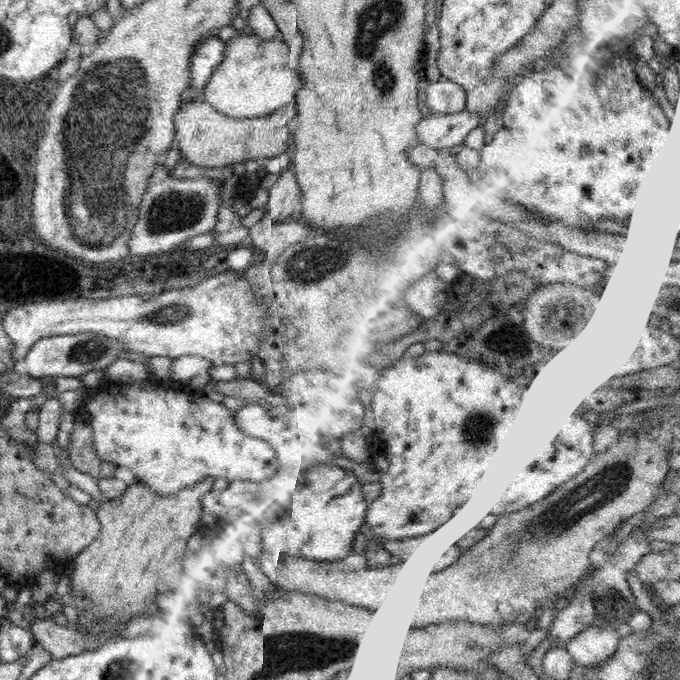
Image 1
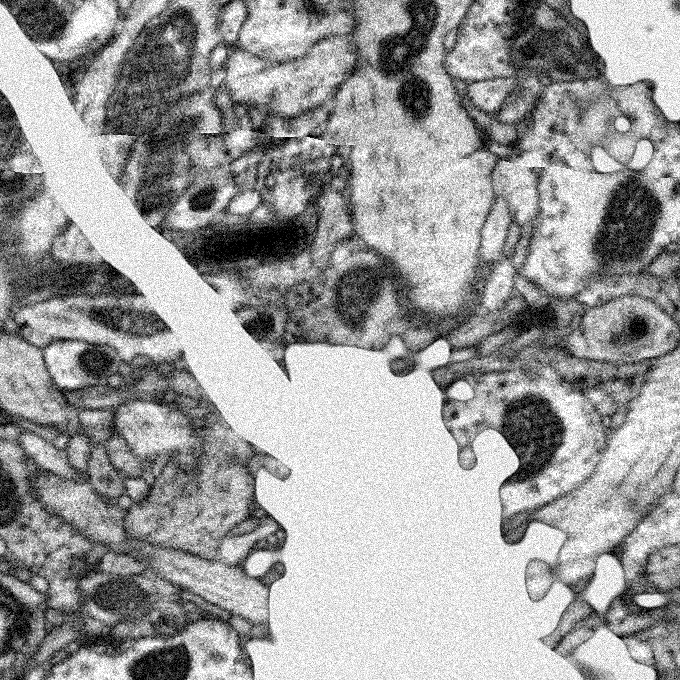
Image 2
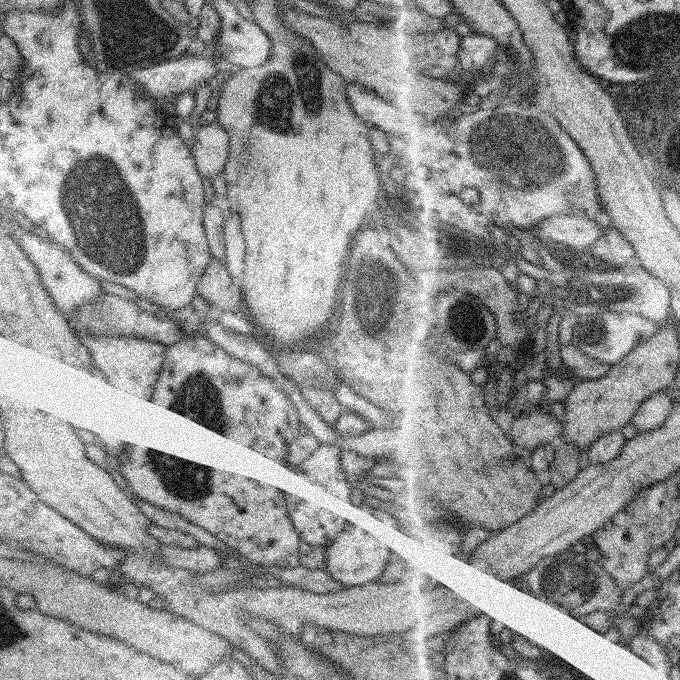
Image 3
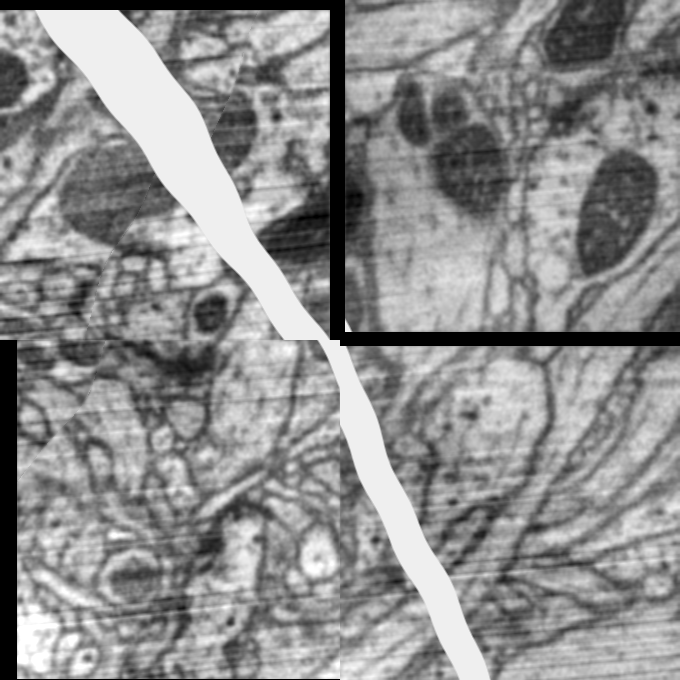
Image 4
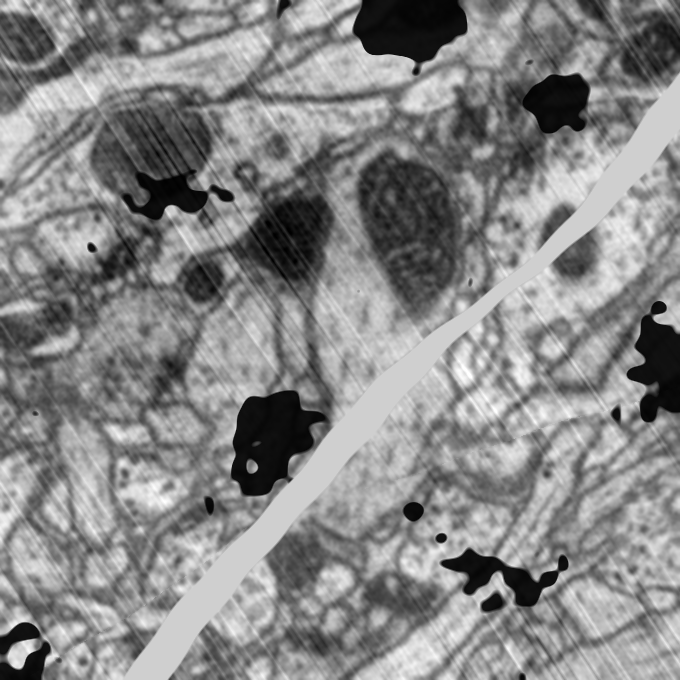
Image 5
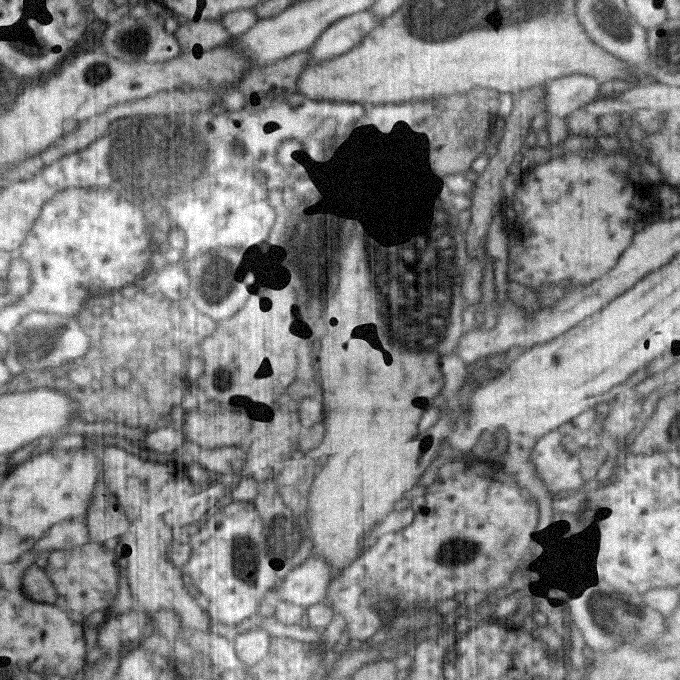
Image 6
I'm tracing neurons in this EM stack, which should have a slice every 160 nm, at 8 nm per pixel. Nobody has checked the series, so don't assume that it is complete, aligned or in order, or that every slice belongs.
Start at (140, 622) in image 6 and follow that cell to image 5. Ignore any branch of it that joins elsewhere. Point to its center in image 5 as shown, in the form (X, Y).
(75, 663)

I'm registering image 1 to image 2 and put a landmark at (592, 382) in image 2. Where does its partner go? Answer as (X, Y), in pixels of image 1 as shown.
(534, 366)

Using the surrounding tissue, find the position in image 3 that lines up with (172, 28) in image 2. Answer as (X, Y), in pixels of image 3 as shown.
(522, 58)

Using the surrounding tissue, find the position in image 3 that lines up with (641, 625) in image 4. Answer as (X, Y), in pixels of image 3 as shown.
(48, 637)

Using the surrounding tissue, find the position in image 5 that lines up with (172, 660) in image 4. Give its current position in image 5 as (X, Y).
(190, 671)

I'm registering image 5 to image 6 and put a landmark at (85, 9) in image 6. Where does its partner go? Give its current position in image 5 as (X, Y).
(81, 5)

